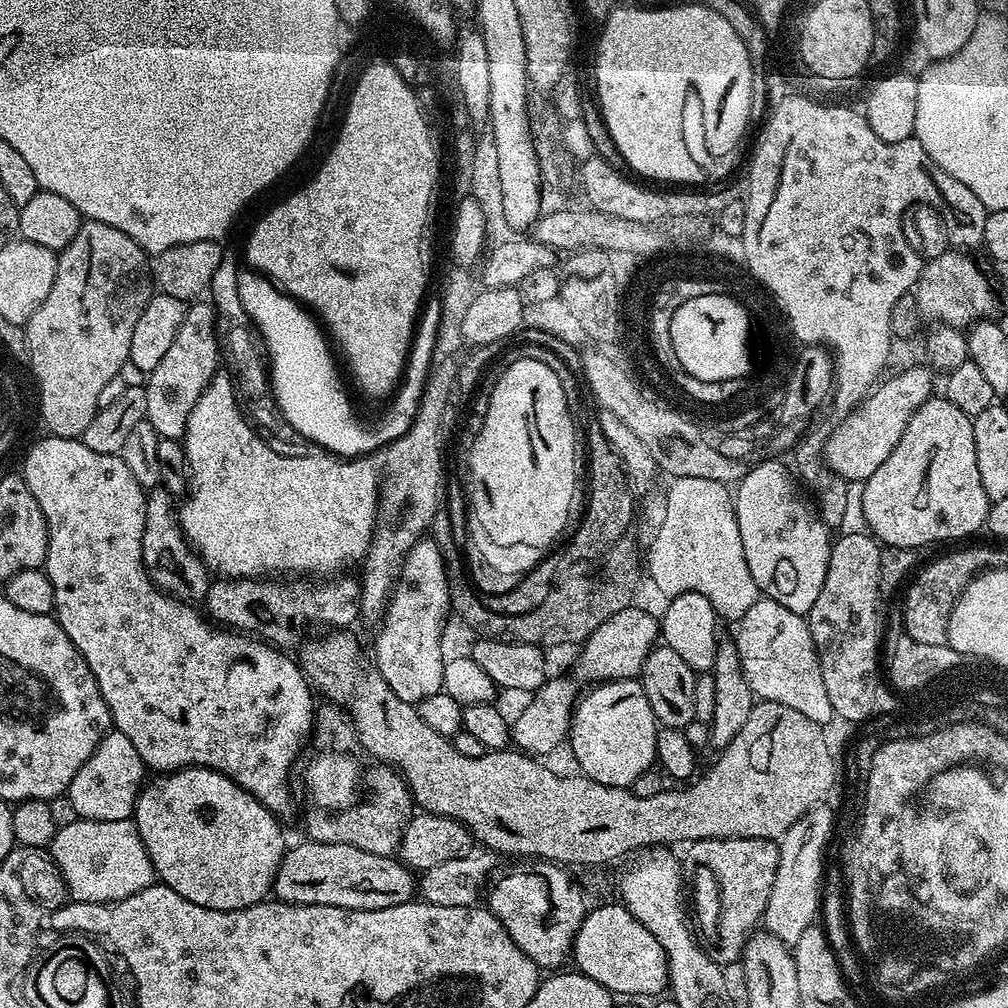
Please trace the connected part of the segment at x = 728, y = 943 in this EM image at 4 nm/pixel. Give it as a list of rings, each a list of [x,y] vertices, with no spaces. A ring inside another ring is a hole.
[[[731,836],[725,840],[695,841],[696,864],[687,865],[686,880],[690,885],[690,896],[696,899],[696,908],[700,911],[698,939],[704,952],[713,962],[725,966],[737,963],[744,952],[744,946],[750,936],[757,931],[763,921],[766,902],[770,902],[770,890],[774,890],[774,874],[780,865],[780,846],[774,840],[755,840]]]

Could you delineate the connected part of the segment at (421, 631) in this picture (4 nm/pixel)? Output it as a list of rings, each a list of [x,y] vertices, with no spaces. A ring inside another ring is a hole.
[[[421,538],[410,549],[400,567],[400,578],[388,599],[388,609],[378,625],[380,633],[376,636],[376,656],[374,663],[377,670],[386,678],[386,686],[398,694],[408,704],[419,705],[421,700],[430,698],[442,690],[442,670],[445,662],[445,645],[440,645],[444,636],[444,615],[449,615],[448,572],[444,569],[444,559],[438,550],[435,540]]]

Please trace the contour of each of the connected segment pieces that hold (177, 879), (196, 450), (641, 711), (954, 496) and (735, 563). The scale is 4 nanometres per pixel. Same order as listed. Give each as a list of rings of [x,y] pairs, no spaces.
[[[180,768],[177,772],[157,775],[155,779],[156,781],[153,784],[152,781],[145,783],[140,790],[140,796],[136,799],[134,823],[142,842],[146,846],[146,854],[150,854],[152,871],[158,877],[159,883],[164,884],[170,890],[174,890],[174,894],[182,894],[182,898],[210,910],[226,910],[229,912],[230,910],[242,910],[261,903],[267,897],[264,895],[269,895],[272,892],[272,883],[278,874],[278,866],[282,862],[286,851],[284,832],[280,829],[279,822],[276,821],[279,820],[277,813],[271,812],[266,806],[262,806],[262,802],[258,802],[258,798],[254,798],[254,794],[242,790],[242,786],[238,786],[238,782],[234,782],[226,774],[215,772],[209,768]]]
[[[217,371],[198,398],[194,410],[190,410],[190,418],[184,427],[182,447],[190,483],[187,485],[188,497],[185,498],[184,505],[179,505],[178,508],[180,528],[192,549],[213,573],[224,578],[272,578],[280,574],[276,572],[301,572],[304,578],[336,578],[352,570],[348,568],[355,564],[357,567],[368,555],[368,548],[372,545],[372,532],[376,529],[376,510],[380,507],[380,477],[377,467],[375,469],[367,464],[367,459],[364,458],[344,458],[341,464],[332,464],[332,460],[296,460],[286,454],[276,454],[244,420],[231,386],[231,378],[226,371]]]
[[[639,679],[605,680],[589,688],[592,689],[585,696],[583,693],[579,697],[572,714],[570,745],[572,744],[572,756],[580,767],[577,769],[594,782],[602,782],[602,786],[631,789],[635,779],[657,763],[655,742],[658,725],[654,710],[650,710],[650,702]]]
[[[940,394],[912,415],[890,458],[862,484],[868,532],[889,548],[921,550],[939,540],[972,536],[987,525],[989,507],[982,478],[978,478],[972,417]]]
[[[678,477],[669,484],[662,522],[644,556],[647,575],[649,572],[653,584],[667,599],[682,593],[700,593],[710,598],[721,619],[738,622],[760,599],[760,591],[746,563],[733,495],[727,485],[704,478]]]

